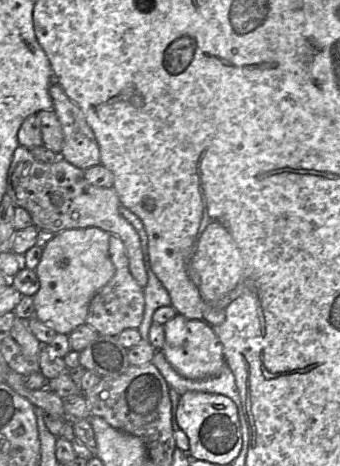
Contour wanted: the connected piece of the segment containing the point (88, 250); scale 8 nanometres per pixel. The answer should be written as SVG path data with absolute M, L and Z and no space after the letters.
M97 227L68 229L57 233L43 248L41 261L35 269L40 282L40 289L33 296L35 317L50 325L57 333L69 335L86 323L92 298L114 276L115 266L109 254L110 235Z

